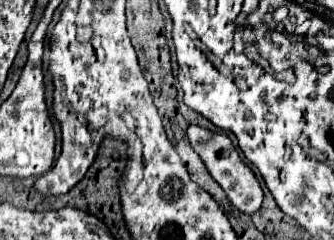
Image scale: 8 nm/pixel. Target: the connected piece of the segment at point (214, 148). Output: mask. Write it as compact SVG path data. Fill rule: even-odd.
M190 125L188 127L188 139L190 139L190 145L194 147L194 151L202 157L202 161L204 161L206 169L210 171L210 175L214 177L214 181L224 189L224 193L228 195L232 205L238 207L242 213L248 213L248 215L256 213L262 205L262 199L264 199L260 181L252 173L252 169L240 159L238 151L234 149L228 135L224 135L220 131L208 131L208 129L198 127L198 125Z

